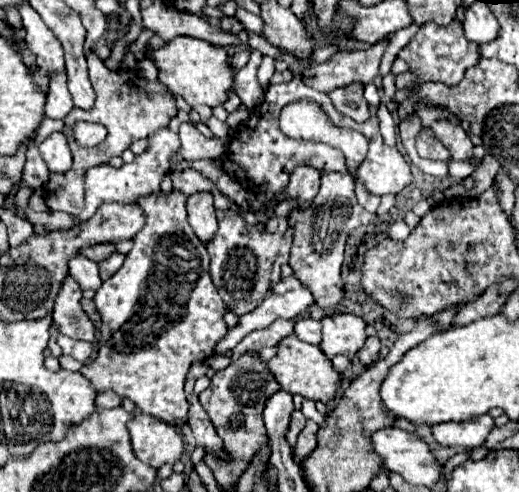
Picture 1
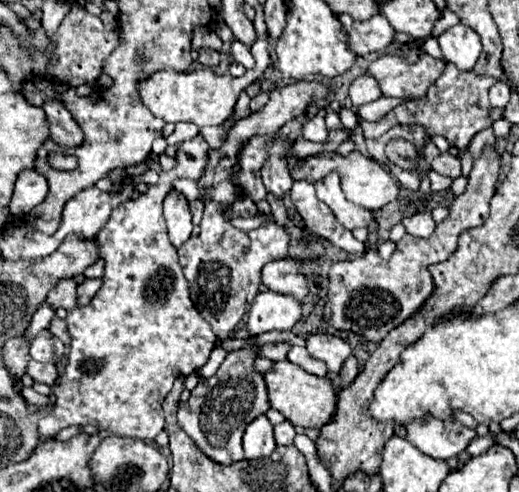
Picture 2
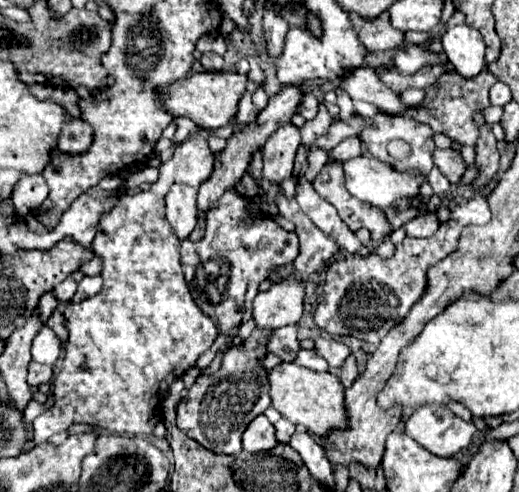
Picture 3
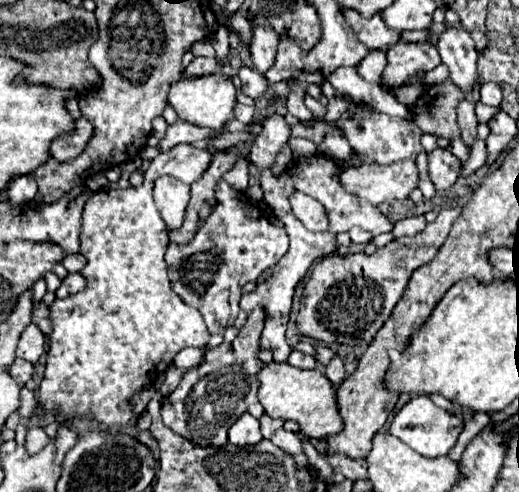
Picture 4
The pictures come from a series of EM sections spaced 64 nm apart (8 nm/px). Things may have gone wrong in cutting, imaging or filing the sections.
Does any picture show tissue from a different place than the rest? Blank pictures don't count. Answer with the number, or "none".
none

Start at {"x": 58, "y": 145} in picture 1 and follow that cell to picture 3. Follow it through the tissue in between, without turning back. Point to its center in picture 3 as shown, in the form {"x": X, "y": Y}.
{"x": 30, "y": 192}

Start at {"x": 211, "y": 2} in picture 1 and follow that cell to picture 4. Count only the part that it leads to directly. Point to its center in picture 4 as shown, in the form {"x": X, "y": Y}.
{"x": 202, "y": 49}

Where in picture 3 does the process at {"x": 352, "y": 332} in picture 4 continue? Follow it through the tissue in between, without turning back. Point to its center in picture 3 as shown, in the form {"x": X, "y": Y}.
{"x": 366, "y": 297}

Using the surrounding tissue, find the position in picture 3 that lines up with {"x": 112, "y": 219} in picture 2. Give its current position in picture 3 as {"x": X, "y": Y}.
{"x": 113, "y": 218}

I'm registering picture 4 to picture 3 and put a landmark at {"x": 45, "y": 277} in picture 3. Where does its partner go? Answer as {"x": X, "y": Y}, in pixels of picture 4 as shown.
{"x": 32, "y": 273}

